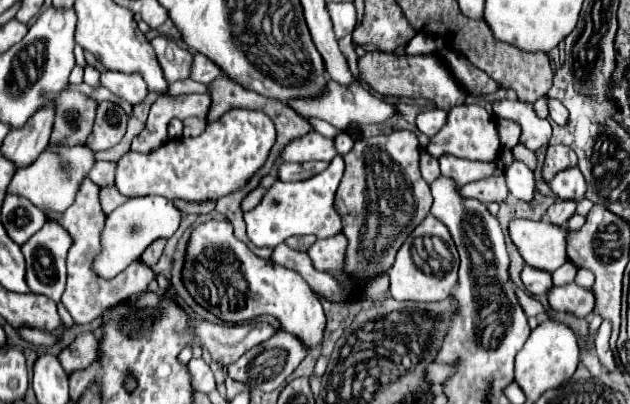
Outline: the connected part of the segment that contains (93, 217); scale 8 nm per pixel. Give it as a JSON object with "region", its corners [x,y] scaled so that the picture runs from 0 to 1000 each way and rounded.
{"region":[[[137,441],[127,460],[127,475],[121,480],[117,505],[92,545],[98,550],[98,559],[105,559],[108,579],[114,584],[114,609],[108,619],[108,703],[98,728],[98,752],[114,777],[121,802],[137,802],[137,797],[162,782],[162,772],[168,762],[200,743],[210,728],[235,718],[235,708],[244,688],[244,673],[238,658],[232,658],[225,649],[225,639],[216,639],[200,668],[194,668],[194,678],[187,678],[175,693],[156,688],[156,678],[149,678],[149,668],[143,668],[143,649],[149,649],[149,629],[156,629],[156,619],[162,619],[162,559],[168,554],[168,530],[159,510],[159,460],[156,455],[149,455],[143,441]]]}

